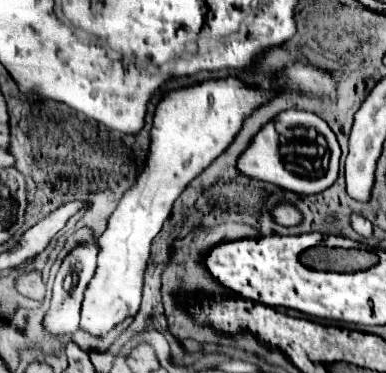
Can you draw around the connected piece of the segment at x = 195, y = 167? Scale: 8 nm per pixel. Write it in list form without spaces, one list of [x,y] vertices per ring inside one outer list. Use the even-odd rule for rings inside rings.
[[[295,63],[279,69],[277,77],[271,77],[263,85],[249,85],[237,75],[227,75],[223,79],[209,79],[163,93],[155,107],[153,127],[149,131],[151,143],[143,167],[139,169],[133,185],[123,193],[117,209],[107,221],[105,233],[99,237],[101,251],[97,271],[87,285],[81,307],[81,327],[85,331],[102,337],[118,323],[137,314],[141,307],[143,277],[151,257],[151,241],[169,217],[173,201],[205,167],[211,165],[211,161],[223,153],[223,149],[231,145],[243,123],[285,89],[317,99],[331,99],[337,85],[335,75],[323,67]]]

